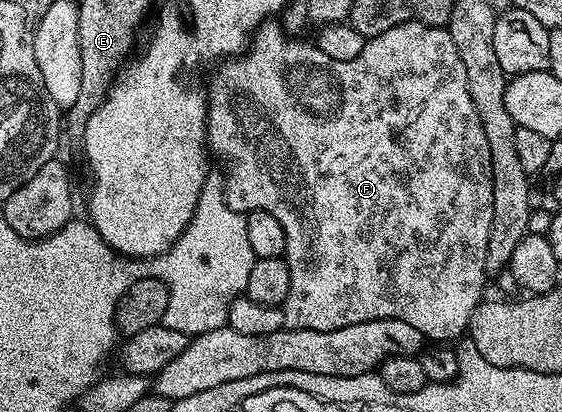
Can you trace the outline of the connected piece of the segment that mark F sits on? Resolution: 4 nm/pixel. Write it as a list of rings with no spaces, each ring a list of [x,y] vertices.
[[[268,20],[255,31],[249,48],[238,56],[232,56],[220,61],[214,67],[215,75],[211,78],[211,87],[206,87],[207,95],[207,145],[210,153],[215,154],[227,165],[225,169],[225,189],[229,208],[238,214],[246,215],[253,210],[264,210],[281,224],[281,232],[285,232],[285,252],[283,261],[289,268],[289,296],[285,296],[283,305],[283,324],[289,330],[312,330],[313,332],[329,332],[337,328],[349,328],[349,324],[365,324],[369,320],[405,320],[405,324],[413,324],[417,332],[423,334],[424,339],[435,344],[451,344],[462,339],[468,333],[470,316],[479,302],[485,298],[483,285],[489,281],[486,270],[486,248],[489,243],[489,226],[493,221],[493,176],[491,175],[491,156],[489,154],[489,140],[485,140],[485,128],[481,128],[481,116],[477,116],[477,108],[473,108],[473,96],[469,96],[469,84],[465,80],[465,64],[461,64],[461,55],[457,52],[457,44],[453,44],[453,36],[441,26],[426,26],[420,22],[406,22],[389,28],[389,32],[381,32],[381,36],[368,38],[361,48],[361,56],[353,56],[353,60],[329,60],[325,52],[318,45],[307,42],[294,42],[287,38],[287,34],[275,23]]]

